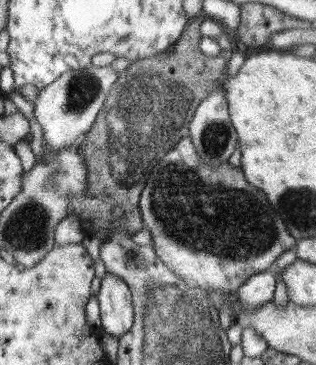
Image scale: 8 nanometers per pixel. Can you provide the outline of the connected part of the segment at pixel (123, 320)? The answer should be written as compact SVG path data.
M105 272L105 276L101 278L99 294L95 296L101 312L101 328L117 340L133 328L135 314L131 312L135 310L131 310L133 296L129 296L129 292L131 290L127 290L125 280Z

